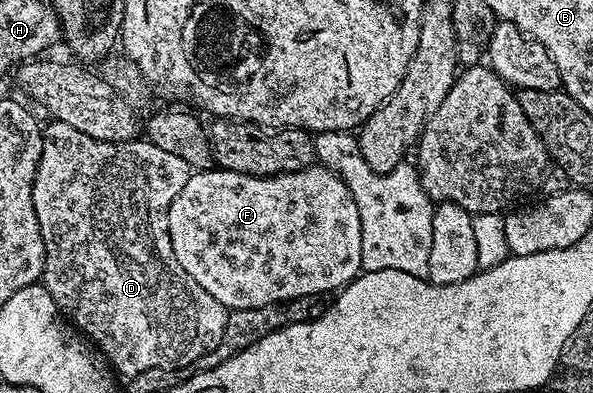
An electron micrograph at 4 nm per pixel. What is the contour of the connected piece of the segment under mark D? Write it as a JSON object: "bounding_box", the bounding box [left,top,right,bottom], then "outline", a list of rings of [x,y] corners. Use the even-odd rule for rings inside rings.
{"bounding_box":[32,121,228,377],"outline":[[[50,121],[47,124],[42,132],[40,165],[36,169],[36,177],[32,185],[32,203],[38,214],[38,224],[46,250],[41,282],[48,289],[48,293],[52,293],[63,316],[102,352],[106,362],[119,376],[129,377],[136,373],[144,373],[144,369],[171,371],[177,367],[190,367],[201,355],[220,345],[228,314],[227,307],[220,305],[220,301],[216,301],[212,293],[200,289],[200,285],[196,285],[196,281],[192,281],[192,277],[184,273],[184,268],[181,267],[180,261],[176,261],[176,252],[172,249],[172,237],[168,233],[168,213],[180,189],[188,185],[192,174],[191,167],[182,158],[175,157],[165,149],[156,149],[156,145],[141,138],[130,139],[127,143],[109,143],[96,141],[88,137],[88,133],[80,133],[80,129],[72,129],[72,125],[64,125],[57,121]]]}

